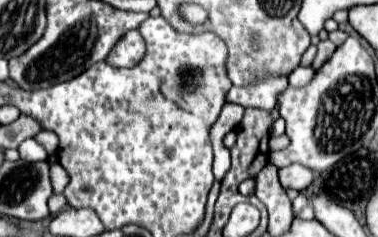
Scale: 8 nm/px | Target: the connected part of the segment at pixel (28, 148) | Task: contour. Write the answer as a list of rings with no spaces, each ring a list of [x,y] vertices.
[[[25,139],[21,145],[19,145],[19,153],[21,153],[21,159],[23,161],[45,161],[47,159],[47,151],[35,141],[35,139]]]

